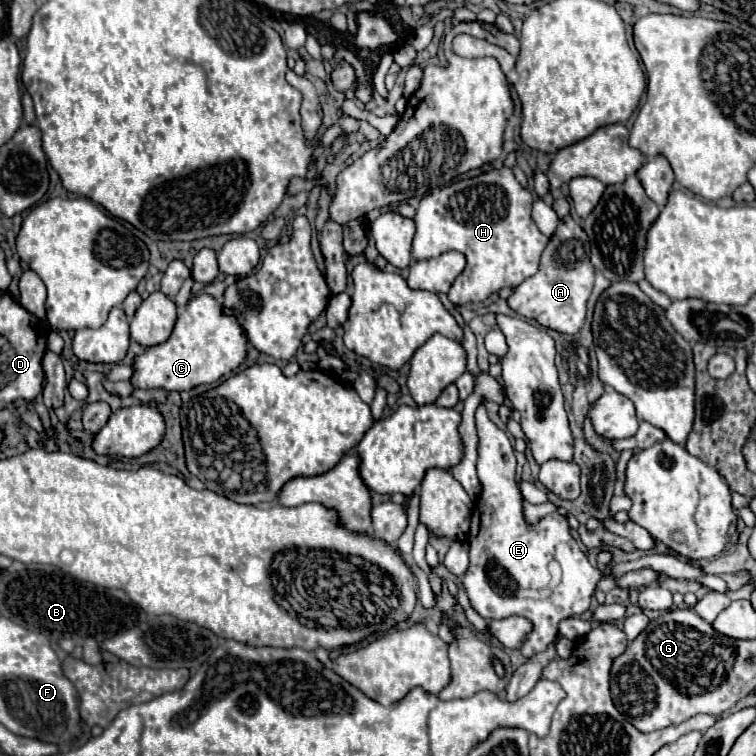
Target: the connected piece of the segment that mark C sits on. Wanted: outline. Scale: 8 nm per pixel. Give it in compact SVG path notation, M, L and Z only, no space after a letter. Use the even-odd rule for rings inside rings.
M195 295L179 311L171 337L165 343L147 347L141 355L133 359L133 375L129 381L135 389L165 389L165 391L187 391L201 383L215 383L221 377L235 371L245 361L245 355L247 355L245 347L247 347L247 341L245 341L245 335L241 333L241 327L237 325L237 319L223 315L221 301L211 295Z

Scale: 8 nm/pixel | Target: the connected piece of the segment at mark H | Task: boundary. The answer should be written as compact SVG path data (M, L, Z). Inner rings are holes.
M507 167L435 189L435 193L427 193L417 207L417 233L413 237L411 255L423 261L451 249L465 253L467 267L455 279L449 299L455 305L485 301L501 287L513 287L537 273L539 257L549 239L533 223L531 205L531 191L517 183L513 171Z

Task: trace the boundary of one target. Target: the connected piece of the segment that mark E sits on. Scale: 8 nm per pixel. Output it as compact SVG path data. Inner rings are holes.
M479 405L475 413L477 427L477 475L481 481L481 495L475 503L471 517L469 543L469 569L463 577L463 587L469 595L471 607L483 617L511 617L525 615L533 621L533 631L521 647L525 657L547 649L557 637L557 623L569 617L577 617L589 609L591 595L601 579L579 543L573 539L569 523L563 515L551 513L529 525L523 513L523 499L515 481L515 451L505 431L501 431L487 417L485 405ZM557 561L563 569L559 583L551 585L549 563Z

